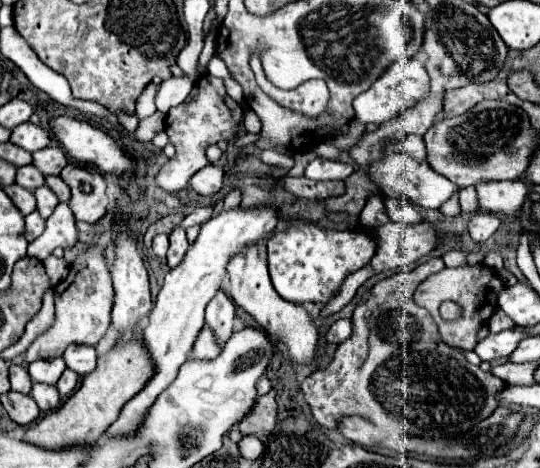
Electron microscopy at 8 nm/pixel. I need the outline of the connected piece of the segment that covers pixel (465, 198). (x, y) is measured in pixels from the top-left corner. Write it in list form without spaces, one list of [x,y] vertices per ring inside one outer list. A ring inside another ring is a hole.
[[[472,186],[460,190],[460,206],[462,206],[462,212],[468,212],[468,214],[476,214],[478,212],[476,190]]]

